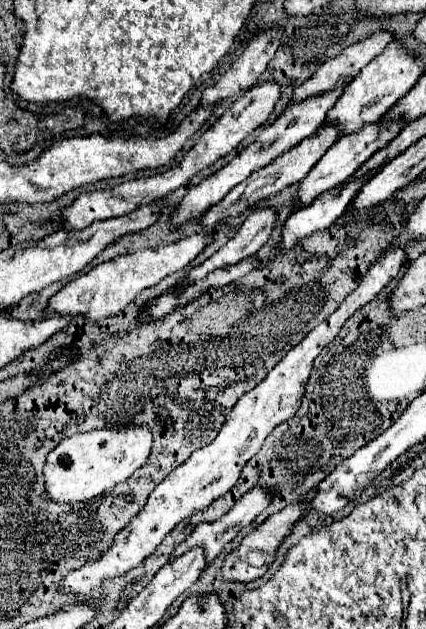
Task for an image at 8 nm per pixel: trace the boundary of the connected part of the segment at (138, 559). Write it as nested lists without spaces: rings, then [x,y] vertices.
[[[402,247],[388,251],[388,255],[384,253],[384,257],[380,257],[378,263],[374,263],[368,273],[362,277],[360,285],[356,291],[352,291],[344,303],[338,307],[338,311],[334,315],[330,315],[324,323],[320,323],[318,327],[314,327],[310,331],[310,335],[304,337],[304,341],[300,341],[268,375],[262,383],[258,383],[252,391],[248,391],[246,395],[242,395],[238,399],[238,403],[234,405],[234,409],[228,413],[218,437],[202,447],[196,449],[186,463],[182,463],[180,467],[176,467],[148,497],[146,507],[116,535],[114,545],[108,549],[108,553],[104,553],[100,559],[86,563],[84,567],[72,571],[70,575],[66,575],[66,579],[62,581],[62,589],[66,593],[80,593],[80,595],[88,595],[90,591],[94,591],[96,587],[100,587],[100,583],[104,579],[114,579],[120,577],[124,573],[128,573],[130,569],[138,567],[158,545],[160,541],[186,517],[190,517],[192,513],[206,509],[214,499],[226,495],[236,481],[240,479],[242,467],[260,451],[264,439],[272,433],[272,429],[284,421],[288,421],[290,417],[294,417],[294,413],[298,411],[302,397],[304,397],[304,387],[306,381],[310,377],[312,371],[312,363],[318,357],[318,353],[336,339],[340,327],[346,323],[348,317],[352,317],[358,309],[362,309],[366,303],[374,301],[378,297],[378,293],[400,273],[400,267],[406,259],[406,251]]]

